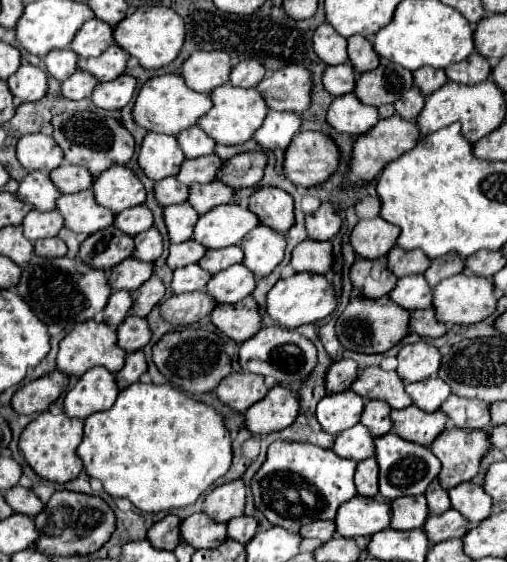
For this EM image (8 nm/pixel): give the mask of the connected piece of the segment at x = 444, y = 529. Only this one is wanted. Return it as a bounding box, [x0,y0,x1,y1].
[425,510,469,546]

